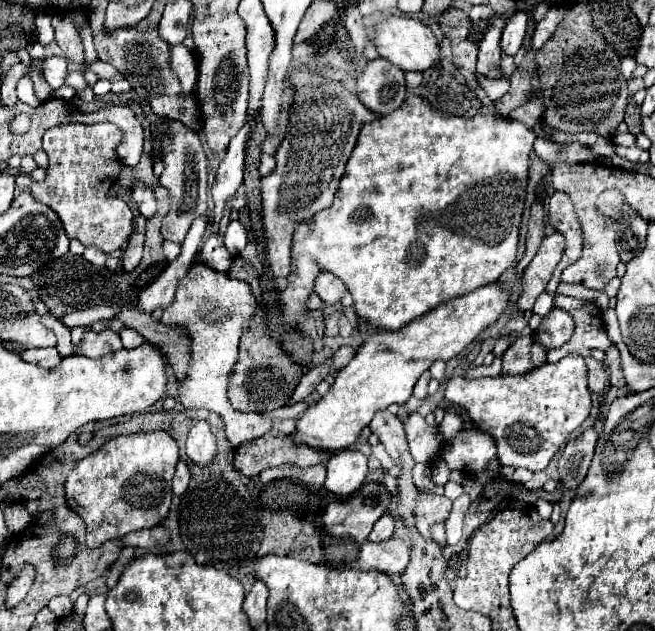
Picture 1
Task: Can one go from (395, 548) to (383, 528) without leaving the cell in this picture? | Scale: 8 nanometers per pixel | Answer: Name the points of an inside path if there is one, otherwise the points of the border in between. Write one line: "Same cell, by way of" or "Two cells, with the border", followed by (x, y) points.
Two cells, with the border (368, 540), (372, 541), (373, 543), (380, 543), (381, 541), (386, 541), (387, 539), (390, 539), (393, 536)

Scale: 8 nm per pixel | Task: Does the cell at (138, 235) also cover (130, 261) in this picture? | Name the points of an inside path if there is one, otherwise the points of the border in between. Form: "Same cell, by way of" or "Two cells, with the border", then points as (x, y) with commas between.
Same cell, by way of (131, 248)

